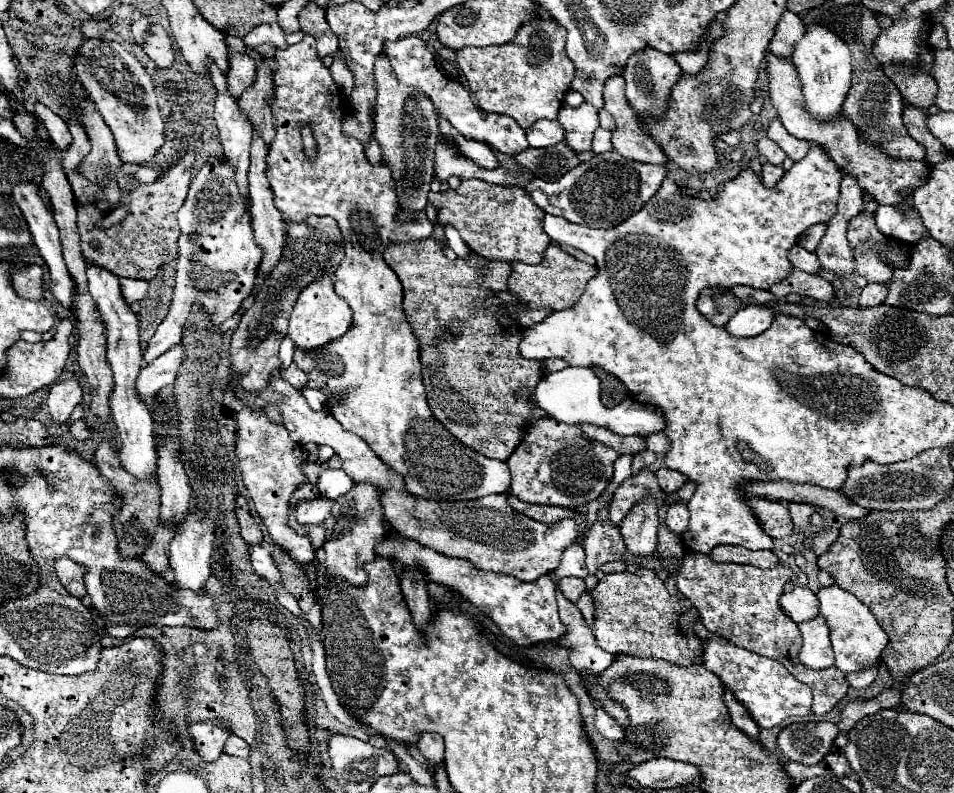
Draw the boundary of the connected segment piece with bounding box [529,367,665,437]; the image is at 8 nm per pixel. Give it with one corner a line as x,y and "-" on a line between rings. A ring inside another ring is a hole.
567,367
557,373
545,373
537,383
535,391
529,395
529,403
543,409
551,419
567,423
567,425
583,425
591,423
597,427
605,427
615,435
651,435
655,431
665,429
665,421
661,413
653,405
637,403
635,399
625,399
615,407
605,407
601,403
601,385
597,375
587,367

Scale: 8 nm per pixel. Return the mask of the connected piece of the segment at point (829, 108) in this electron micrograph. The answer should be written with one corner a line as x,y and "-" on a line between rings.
815,25
803,35
803,39
795,43
791,61
799,73
805,105
807,111
813,115
813,119
825,123
837,119
841,113
841,105
847,97
847,91
851,87
851,55
847,45
835,33

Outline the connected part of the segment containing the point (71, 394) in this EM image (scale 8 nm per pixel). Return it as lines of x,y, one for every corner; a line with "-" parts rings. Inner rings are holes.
69,379
69,381
63,381
63,383
51,385
49,399
47,399
51,423
55,427
57,425
63,425
69,419
69,415
73,413
73,409
81,403
81,397
83,397
81,385
75,379

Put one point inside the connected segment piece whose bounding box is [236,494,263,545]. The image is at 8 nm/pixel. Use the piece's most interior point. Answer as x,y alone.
250,531

